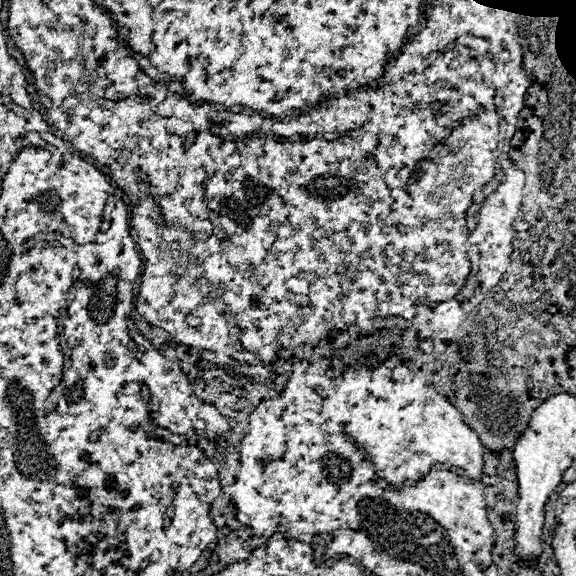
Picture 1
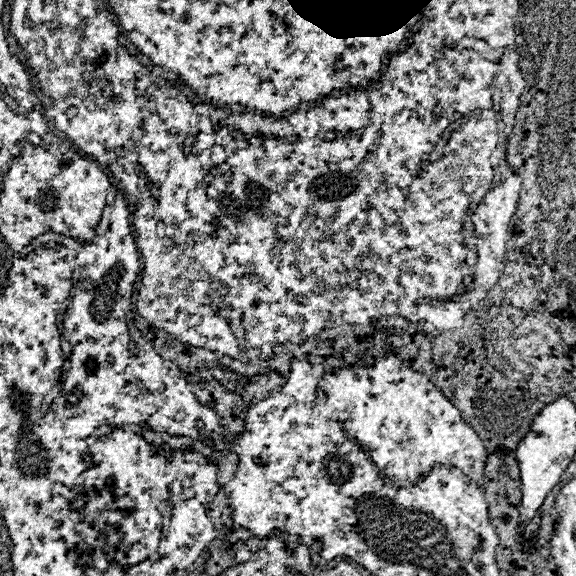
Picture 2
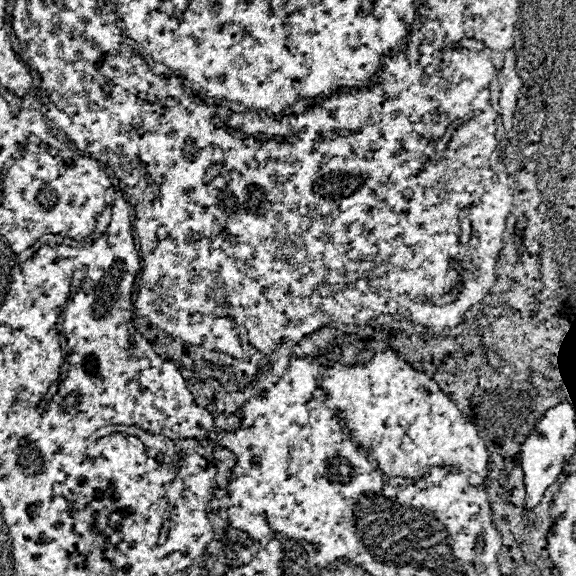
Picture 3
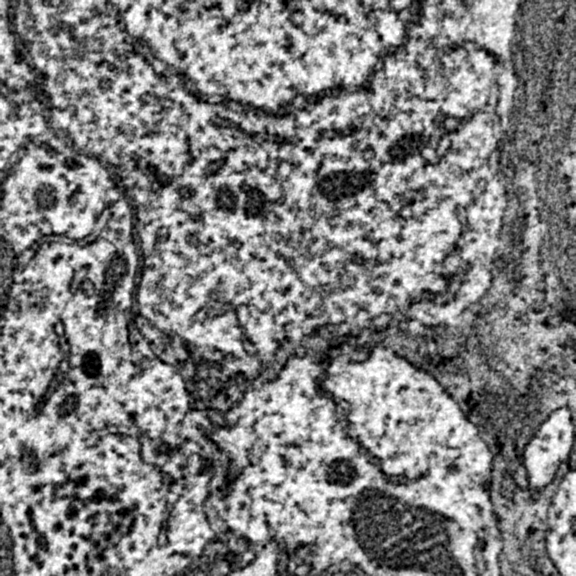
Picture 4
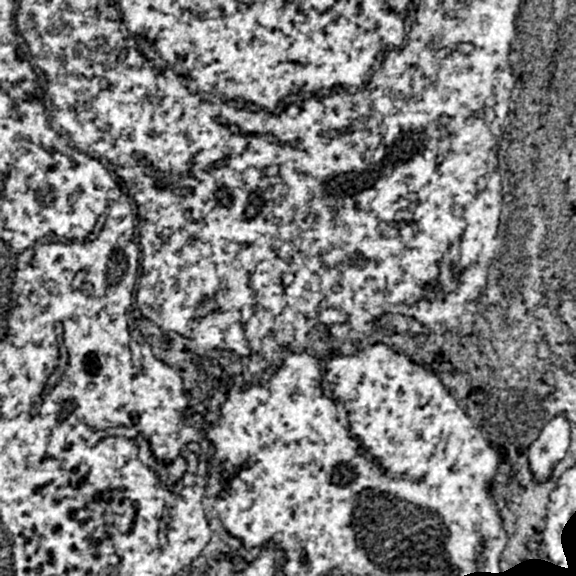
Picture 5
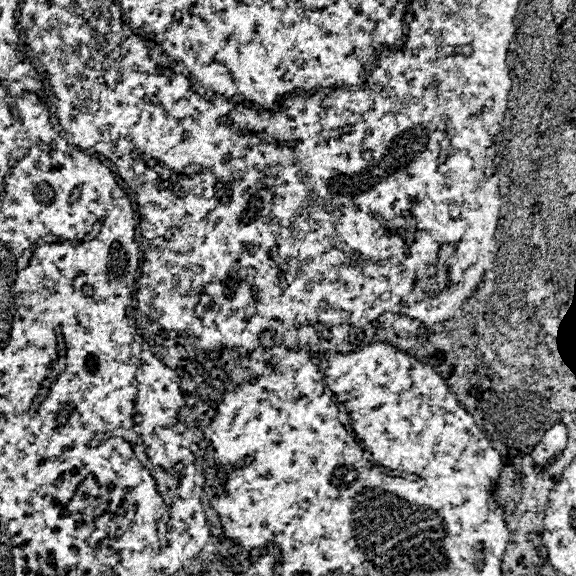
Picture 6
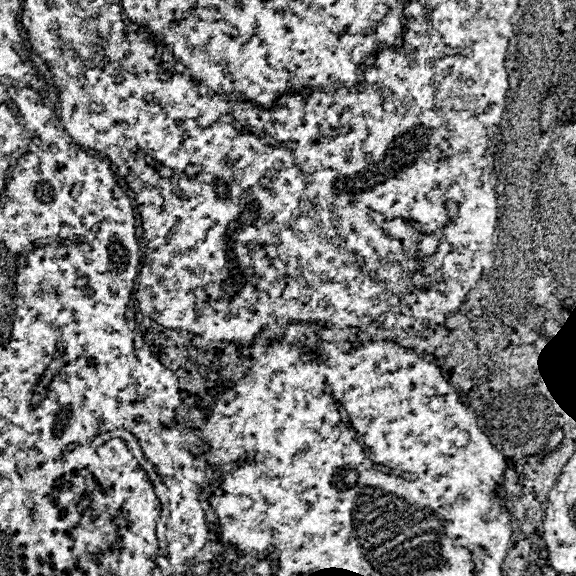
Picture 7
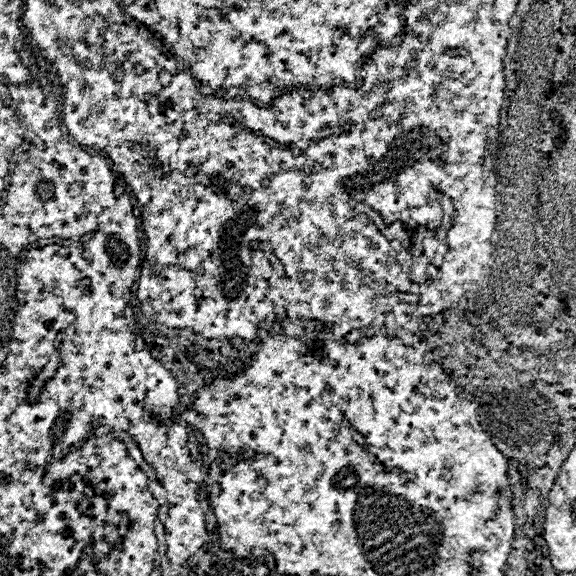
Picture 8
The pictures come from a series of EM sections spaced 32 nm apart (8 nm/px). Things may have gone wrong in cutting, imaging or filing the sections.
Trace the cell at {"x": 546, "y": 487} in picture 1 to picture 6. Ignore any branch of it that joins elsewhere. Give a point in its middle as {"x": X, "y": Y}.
{"x": 555, "y": 440}

